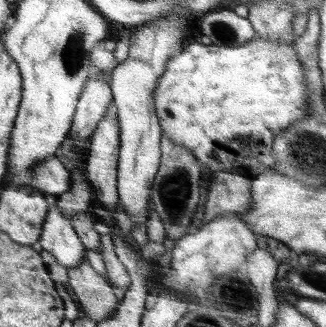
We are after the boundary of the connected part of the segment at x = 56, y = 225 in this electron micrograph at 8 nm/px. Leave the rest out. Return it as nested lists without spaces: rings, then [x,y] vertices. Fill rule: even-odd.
[[[57,205],[50,209],[40,243],[44,250],[51,251],[59,263],[69,269],[79,266],[87,256],[88,248],[83,244],[72,219],[65,216]]]

